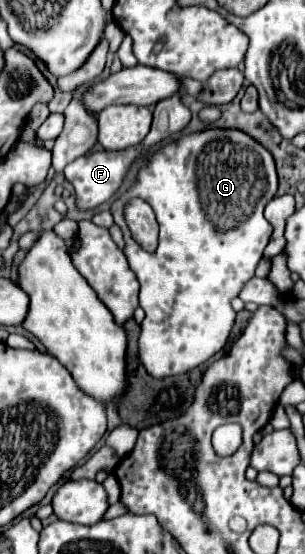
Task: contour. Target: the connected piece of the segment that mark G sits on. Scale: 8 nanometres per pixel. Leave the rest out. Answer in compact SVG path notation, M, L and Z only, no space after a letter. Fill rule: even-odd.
M204 130L160 148L160 152L148 160L148 166L140 170L136 184L112 204L114 222L122 228L126 240L124 254L140 280L140 306L146 318L140 324L142 334L138 350L146 372L154 378L184 374L224 348L236 320L232 300L240 294L244 284L254 278L272 234L272 226L262 212L276 196L276 188L276 166L266 148L238 130ZM132 198L146 200L158 218L160 240L156 252L146 252L130 236L124 208Z

